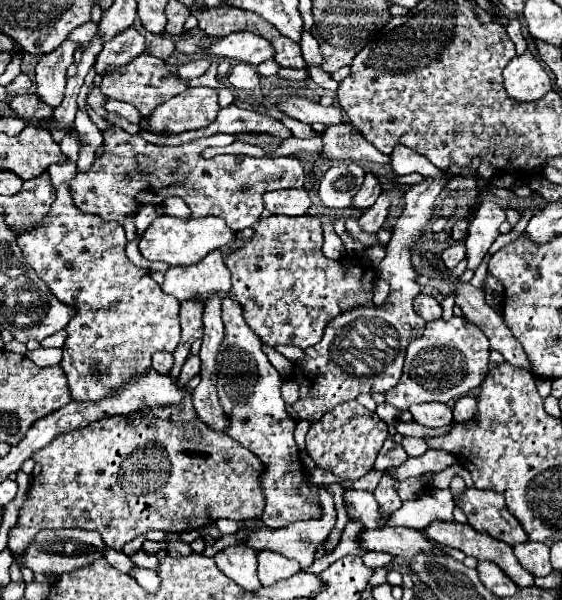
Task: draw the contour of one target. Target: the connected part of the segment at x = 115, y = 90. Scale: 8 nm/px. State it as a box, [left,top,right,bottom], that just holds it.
[101,53,187,119]

